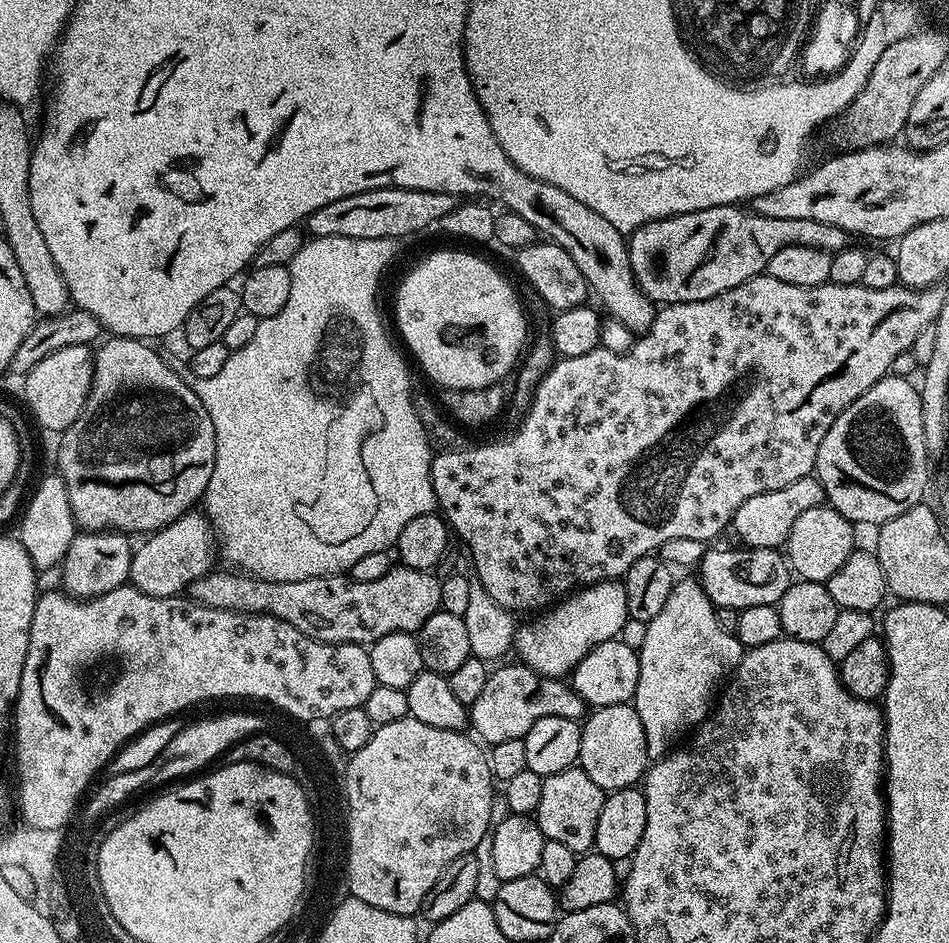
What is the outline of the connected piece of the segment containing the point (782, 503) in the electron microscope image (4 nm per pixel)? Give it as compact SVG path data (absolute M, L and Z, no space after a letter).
M815 475L803 476L798 478L798 482L790 482L790 486L782 486L782 490L770 490L766 494L754 494L754 498L746 498L746 502L742 502L742 506L738 506L738 510L734 514L730 528L736 531L736 536L741 545L745 548L775 548L783 549L788 542L788 535L794 526L794 522L798 522L798 518L802 514L806 514L806 510L811 508L819 508L825 503L824 487Z

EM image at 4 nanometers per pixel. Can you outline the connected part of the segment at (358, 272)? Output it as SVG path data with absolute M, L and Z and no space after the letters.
M386 238L309 239L302 250L294 254L292 263L288 265L292 275L290 302L282 306L278 322L261 322L258 330L254 330L254 338L250 338L250 342L246 342L242 350L231 353L226 366L222 366L222 370L218 370L214 378L195 381L196 393L202 406L206 406L210 414L210 422L214 422L216 435L214 474L210 474L208 489L202 497L202 508L212 526L219 555L223 559L225 556L232 563L229 565L255 576L257 580L269 580L277 584L347 573L366 554L388 552L402 530L406 530L406 522L414 522L414 518L422 514L437 511L432 485L434 448L431 448L433 445L430 443L429 433L425 432L412 405L414 387L412 388L412 376L408 373L409 361L399 347L396 349L388 341L388 332L380 321L380 308L376 305L376 287L380 284L380 275L391 262L396 247L397 241Z

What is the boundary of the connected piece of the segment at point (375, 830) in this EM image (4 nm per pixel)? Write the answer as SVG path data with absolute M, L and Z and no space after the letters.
M413 716L379 725L370 742L366 742L362 750L349 755L344 784L350 818L347 891L355 899L378 906L378 910L386 910L390 914L415 917L426 894L434 890L434 882L442 878L446 866L459 856L475 853L483 840L485 843L494 824L494 781L485 749L471 735L426 726L426 722L418 722Z

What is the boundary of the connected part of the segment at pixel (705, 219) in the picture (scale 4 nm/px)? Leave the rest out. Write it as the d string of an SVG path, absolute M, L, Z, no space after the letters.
M723 204L655 220L637 228L627 237L627 241L630 270L634 274L637 286L644 295L652 299L653 304L663 306L682 302L702 302L726 290L734 290L734 286L742 286L742 282L761 275L767 269L770 258L774 258L774 254L778 254L782 246L802 244L821 248L830 253L840 252L843 248L849 247L850 234L826 222L802 218L766 218L744 206Z

